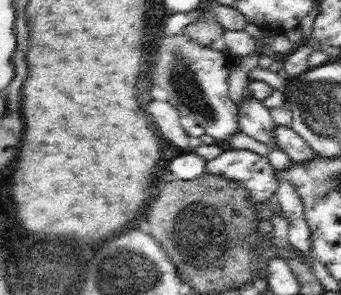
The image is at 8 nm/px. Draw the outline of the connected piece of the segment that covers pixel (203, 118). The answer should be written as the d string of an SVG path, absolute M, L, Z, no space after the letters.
M179 31L175 35L163 33L157 41L157 49L151 53L153 59L153 87L163 87L167 91L167 101L177 109L181 117L191 117L195 125L205 129L205 135L213 137L215 143L223 143L239 131L239 111L229 99L229 69L237 59L227 49L211 49L197 43L191 35Z

